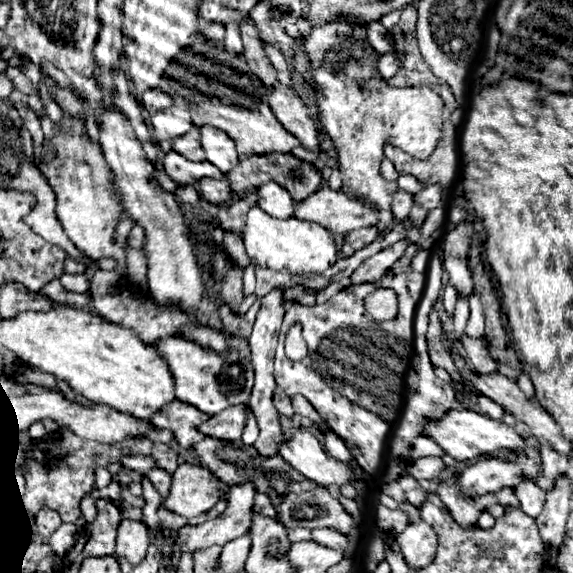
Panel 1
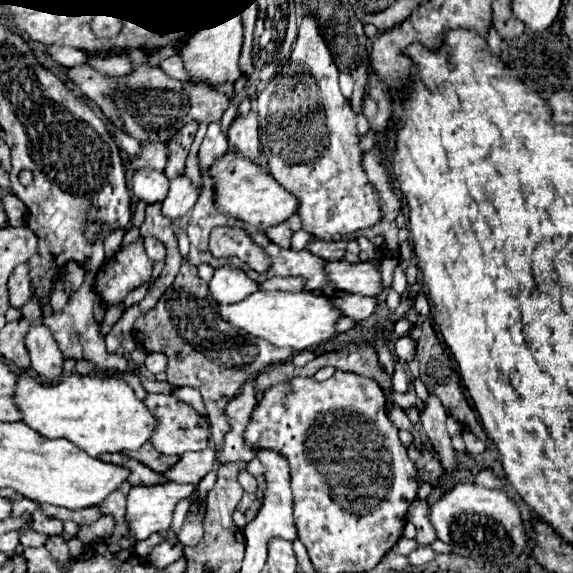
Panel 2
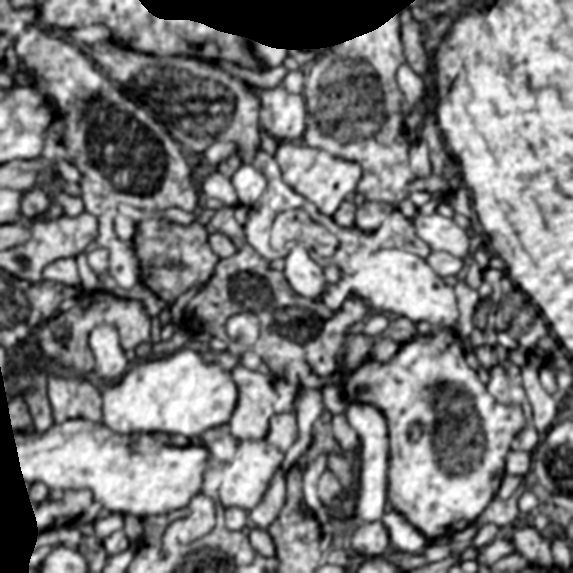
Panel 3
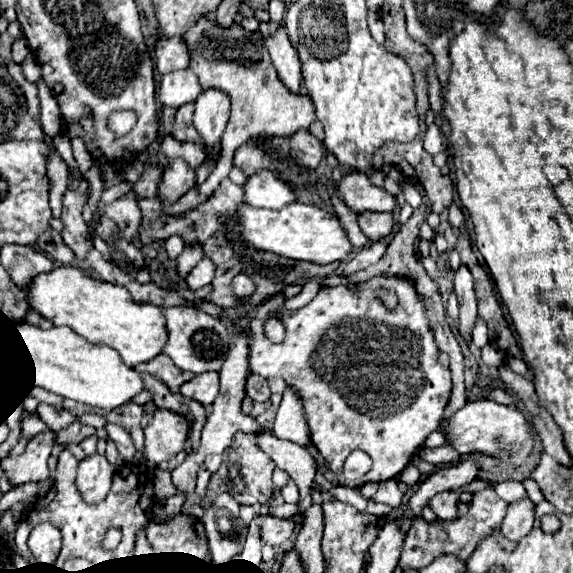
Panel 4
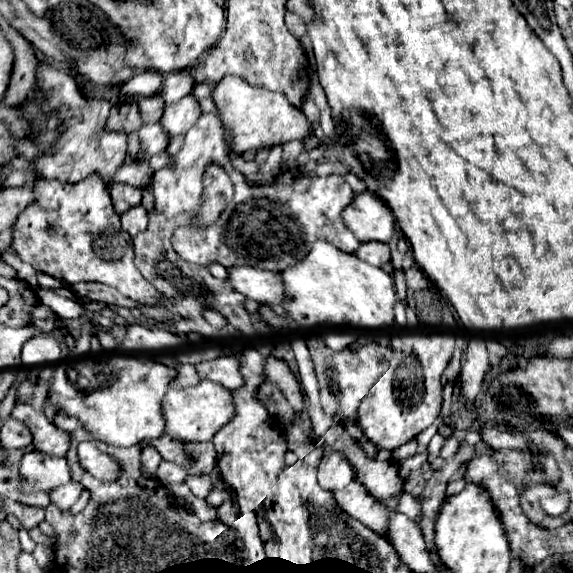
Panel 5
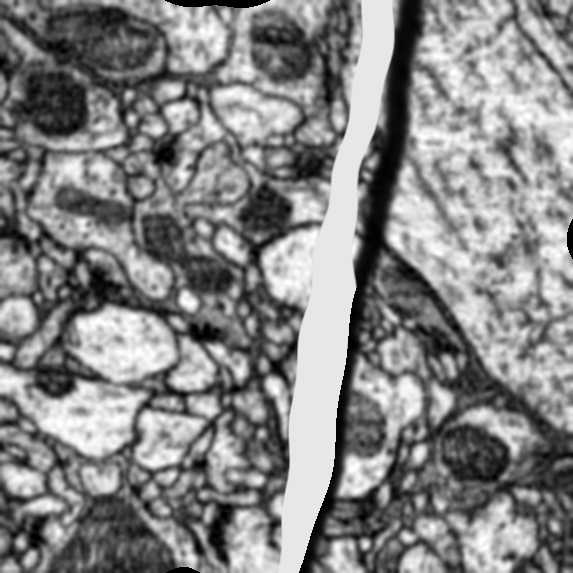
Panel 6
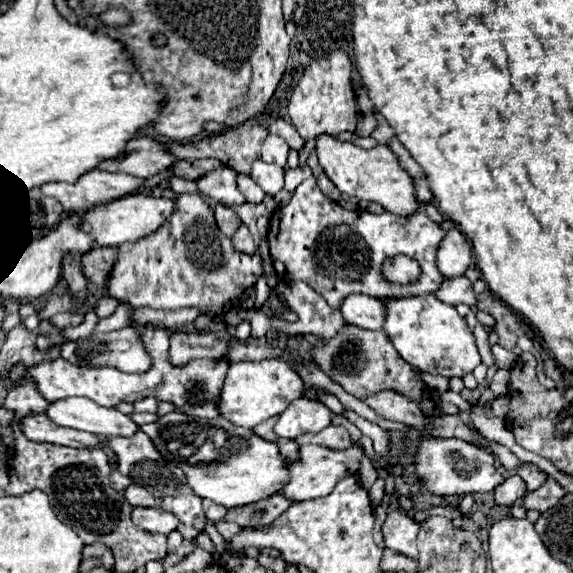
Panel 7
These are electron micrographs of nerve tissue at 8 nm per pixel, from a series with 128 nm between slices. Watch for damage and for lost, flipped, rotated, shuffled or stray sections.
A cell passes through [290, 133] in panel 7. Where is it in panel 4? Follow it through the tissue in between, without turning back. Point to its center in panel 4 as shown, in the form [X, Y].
[172, 56]

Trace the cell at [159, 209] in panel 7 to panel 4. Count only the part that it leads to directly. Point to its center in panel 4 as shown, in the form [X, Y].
[4, 188]

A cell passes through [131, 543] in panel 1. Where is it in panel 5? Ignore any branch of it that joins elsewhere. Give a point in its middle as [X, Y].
[46, 438]

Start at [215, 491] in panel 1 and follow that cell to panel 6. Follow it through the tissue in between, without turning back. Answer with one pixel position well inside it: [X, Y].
[165, 437]

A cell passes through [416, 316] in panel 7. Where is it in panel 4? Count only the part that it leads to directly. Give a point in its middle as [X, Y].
[310, 233]

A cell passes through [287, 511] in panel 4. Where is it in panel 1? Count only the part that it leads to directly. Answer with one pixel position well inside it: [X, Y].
[332, 540]

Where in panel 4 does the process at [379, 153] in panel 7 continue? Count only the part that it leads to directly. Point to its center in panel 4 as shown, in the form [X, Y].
[232, 60]

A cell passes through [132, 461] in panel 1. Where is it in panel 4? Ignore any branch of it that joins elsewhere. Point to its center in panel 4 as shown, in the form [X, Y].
[90, 420]

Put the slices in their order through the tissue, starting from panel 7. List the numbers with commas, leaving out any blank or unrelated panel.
7, 5, 6, 3, 2, 4, 1

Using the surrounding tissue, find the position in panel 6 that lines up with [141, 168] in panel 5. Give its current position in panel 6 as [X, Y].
[157, 149]

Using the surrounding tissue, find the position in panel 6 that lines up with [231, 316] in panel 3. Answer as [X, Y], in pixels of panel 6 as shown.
[146, 266]

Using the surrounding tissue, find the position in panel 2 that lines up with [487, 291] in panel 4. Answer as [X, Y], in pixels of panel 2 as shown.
[451, 374]

